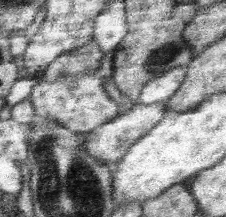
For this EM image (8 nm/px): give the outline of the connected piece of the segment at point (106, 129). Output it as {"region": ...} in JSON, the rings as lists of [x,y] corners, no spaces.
{"region":[[[167,102],[156,103],[152,105],[142,105],[137,103],[131,110],[119,113],[115,119],[108,120],[107,124],[96,128],[85,134],[85,143],[82,147],[96,159],[114,166],[125,154],[129,152],[130,146],[137,142],[142,136],[145,136],[156,124],[161,123],[164,116],[169,114]]]}

